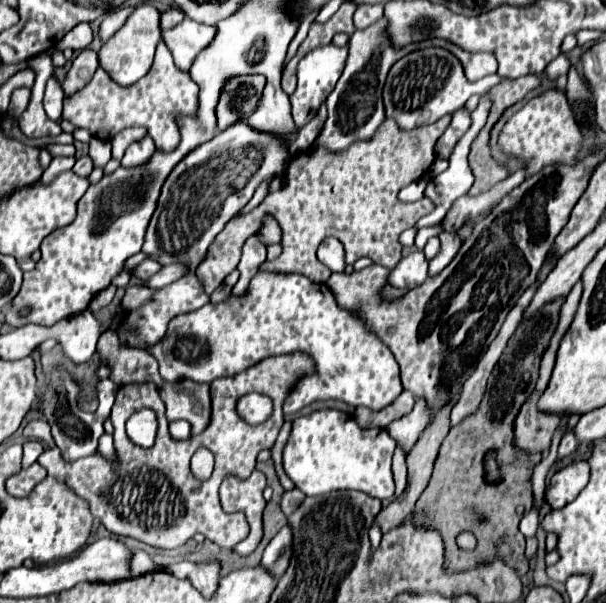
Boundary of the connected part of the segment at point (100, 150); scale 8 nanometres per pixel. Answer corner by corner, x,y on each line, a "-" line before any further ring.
91,138
91,142
89,142
89,156
93,158
95,166
105,166
111,160
109,144
111,142
105,142
105,140
99,140
99,138

